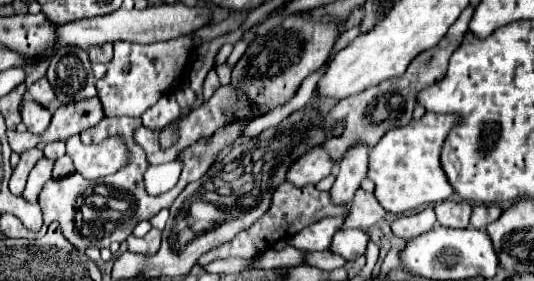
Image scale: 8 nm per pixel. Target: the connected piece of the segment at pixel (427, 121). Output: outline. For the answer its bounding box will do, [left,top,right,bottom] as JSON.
[366,113,460,215]

